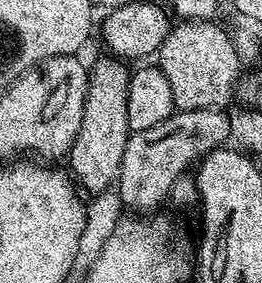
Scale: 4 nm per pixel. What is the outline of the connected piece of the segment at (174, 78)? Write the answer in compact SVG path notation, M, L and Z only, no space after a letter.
M214 19L209 20L184 20L182 22L176 23L172 27L171 32L165 38L165 42L160 46L157 53L157 67L162 70L165 74L165 79L169 81L169 90L173 90L173 102L175 103L176 109L178 111L189 111L189 110L205 110L206 108L218 108L226 109L228 107L227 103L232 103L233 97L235 95L235 83L238 82L241 75L241 67L239 68L239 63L241 63L241 57L238 54L236 41L231 41L231 36L222 28L221 25L217 24Z

